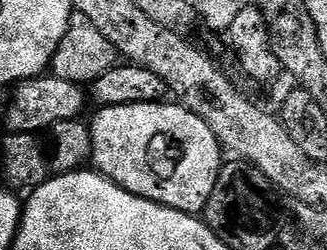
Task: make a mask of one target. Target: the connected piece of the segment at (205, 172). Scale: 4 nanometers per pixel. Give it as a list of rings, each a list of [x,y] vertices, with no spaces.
[[[172,100],[101,106],[95,112],[97,114],[90,121],[90,162],[99,173],[134,196],[157,202],[159,206],[183,214],[203,215],[222,165],[222,147],[206,120],[202,120],[187,106]]]

